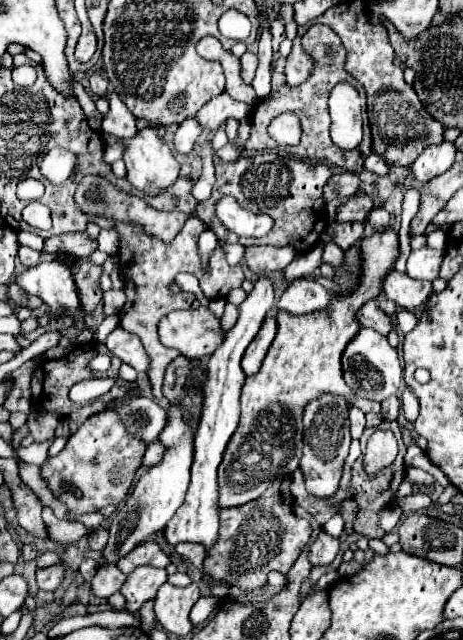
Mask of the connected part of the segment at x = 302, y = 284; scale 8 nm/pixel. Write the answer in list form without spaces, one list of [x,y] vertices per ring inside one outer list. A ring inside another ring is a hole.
[[[299,278],[287,286],[287,290],[277,302],[277,308],[301,316],[315,310],[323,310],[329,302],[331,294],[321,284],[317,284],[313,278]]]

